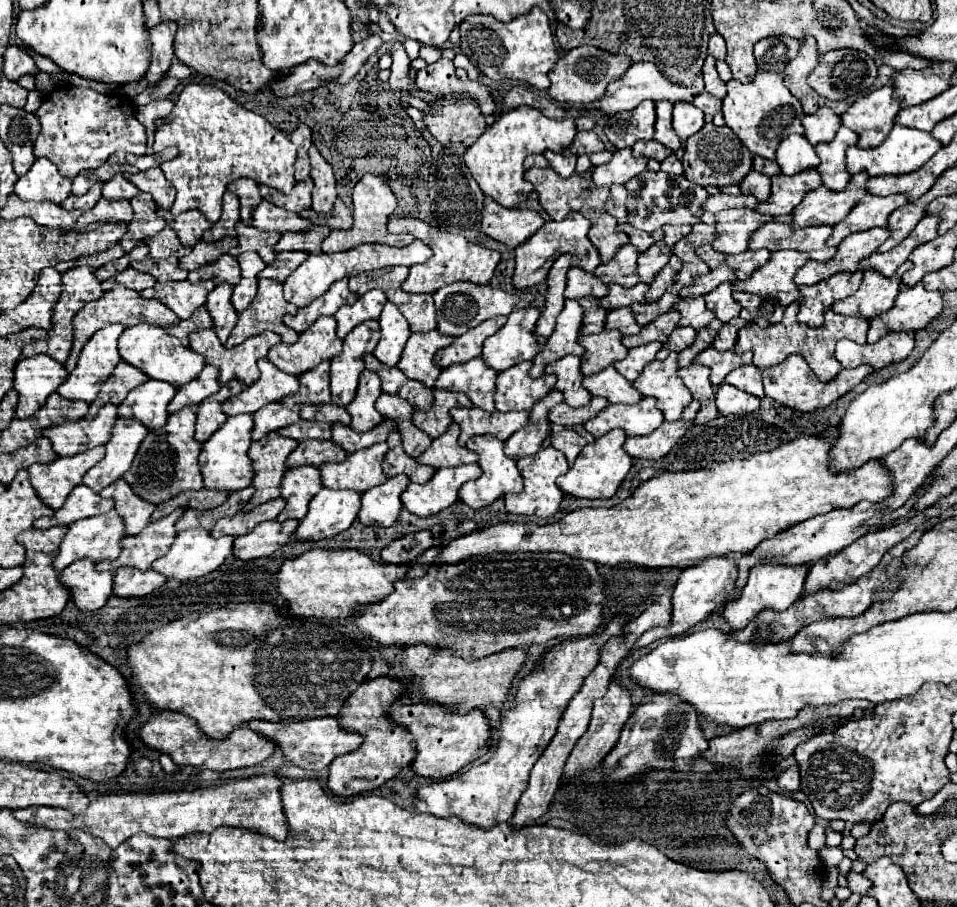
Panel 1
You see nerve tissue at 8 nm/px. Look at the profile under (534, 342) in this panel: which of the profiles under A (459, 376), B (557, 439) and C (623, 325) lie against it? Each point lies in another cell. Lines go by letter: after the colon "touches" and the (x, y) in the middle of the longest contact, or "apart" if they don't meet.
A: touches (488, 364)
B: apart
C: apart

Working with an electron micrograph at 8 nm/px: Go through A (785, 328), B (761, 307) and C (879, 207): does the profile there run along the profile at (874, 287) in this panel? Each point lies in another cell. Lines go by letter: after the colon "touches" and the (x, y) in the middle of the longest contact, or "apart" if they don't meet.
A: touches (850, 315)
B: apart
C: apart

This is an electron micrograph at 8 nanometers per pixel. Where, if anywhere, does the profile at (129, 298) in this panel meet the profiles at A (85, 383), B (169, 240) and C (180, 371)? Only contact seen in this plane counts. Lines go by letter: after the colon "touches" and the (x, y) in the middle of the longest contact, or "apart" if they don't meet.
A: touches (92, 336)
B: apart
C: touches (146, 323)

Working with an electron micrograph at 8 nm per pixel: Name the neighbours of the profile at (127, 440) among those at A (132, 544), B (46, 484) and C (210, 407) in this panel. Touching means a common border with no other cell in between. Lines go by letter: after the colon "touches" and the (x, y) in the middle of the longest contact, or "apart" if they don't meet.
A: apart
B: touches (95, 463)
C: apart

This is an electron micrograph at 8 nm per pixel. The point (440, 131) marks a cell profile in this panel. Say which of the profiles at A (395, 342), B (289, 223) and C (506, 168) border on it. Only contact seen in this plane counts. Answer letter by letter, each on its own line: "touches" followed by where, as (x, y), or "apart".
A: apart
B: apart
C: touches (478, 136)

